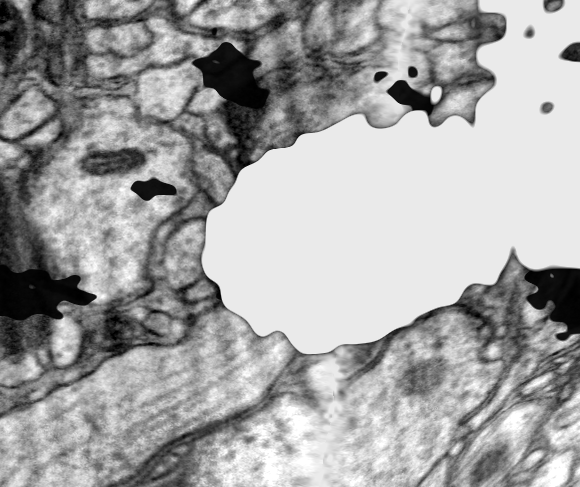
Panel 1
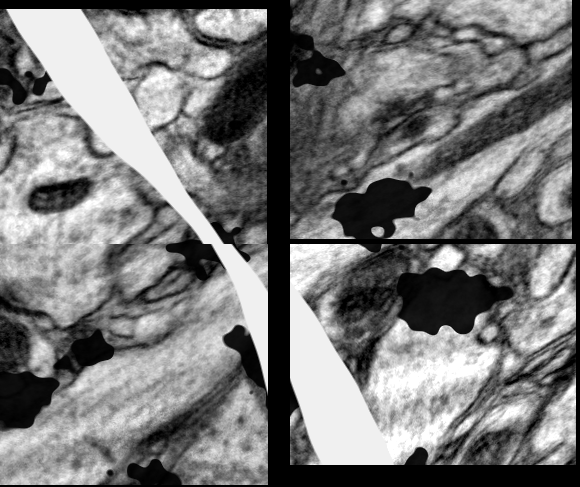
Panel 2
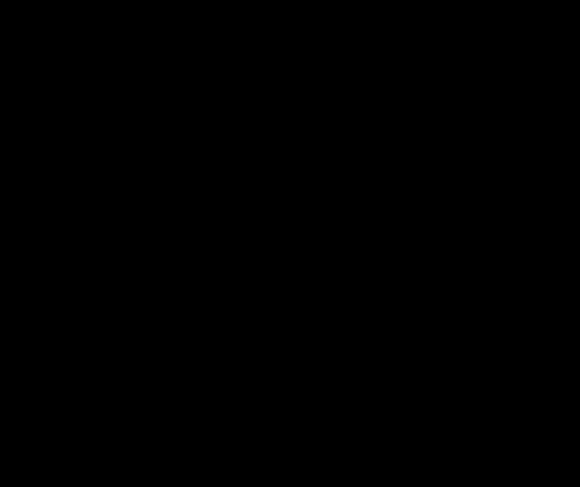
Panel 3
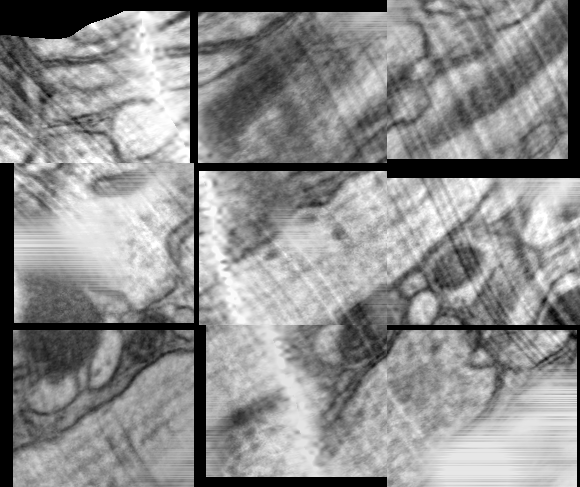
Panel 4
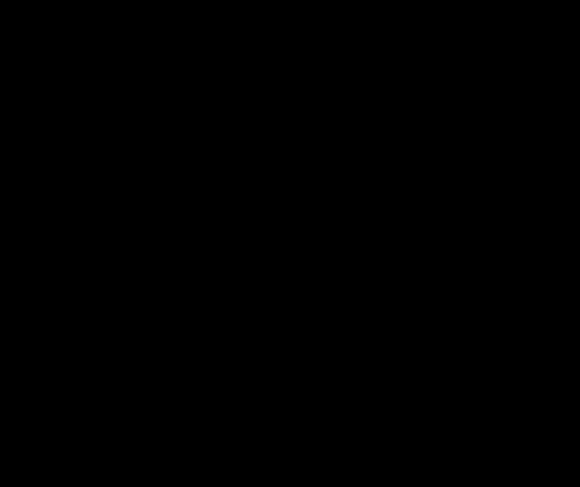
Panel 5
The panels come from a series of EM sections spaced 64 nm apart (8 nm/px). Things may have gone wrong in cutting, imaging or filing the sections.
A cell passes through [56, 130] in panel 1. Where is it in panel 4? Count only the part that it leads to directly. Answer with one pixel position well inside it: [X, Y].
[45, 163]

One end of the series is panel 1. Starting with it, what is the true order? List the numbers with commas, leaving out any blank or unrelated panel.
1, 4, 2

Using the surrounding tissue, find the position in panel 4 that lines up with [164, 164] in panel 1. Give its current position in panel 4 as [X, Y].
[164, 182]

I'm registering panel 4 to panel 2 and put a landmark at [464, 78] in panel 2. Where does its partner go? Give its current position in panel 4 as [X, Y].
[435, 49]

